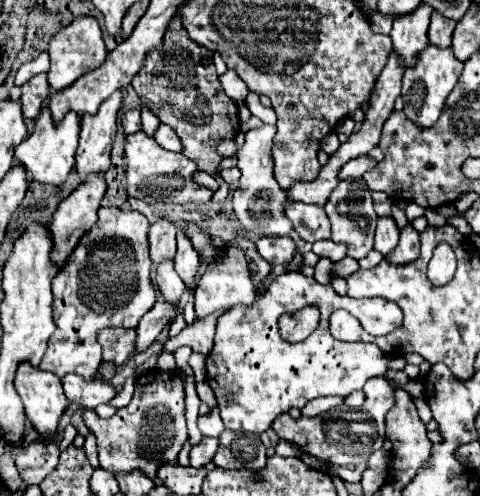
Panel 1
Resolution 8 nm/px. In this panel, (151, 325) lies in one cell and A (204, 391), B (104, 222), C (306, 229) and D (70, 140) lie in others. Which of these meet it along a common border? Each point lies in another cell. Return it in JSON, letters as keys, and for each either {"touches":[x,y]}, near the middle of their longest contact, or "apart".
{"A":"apart","B":{"touches":[145,313]},"C":"apart","D":"apart"}

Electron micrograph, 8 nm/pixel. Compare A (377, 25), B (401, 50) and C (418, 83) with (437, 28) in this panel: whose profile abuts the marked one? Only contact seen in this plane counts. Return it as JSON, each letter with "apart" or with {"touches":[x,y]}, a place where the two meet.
{"A":"apart","B":{"touches":[428,27]},"C":{"touches":[439,46]}}

